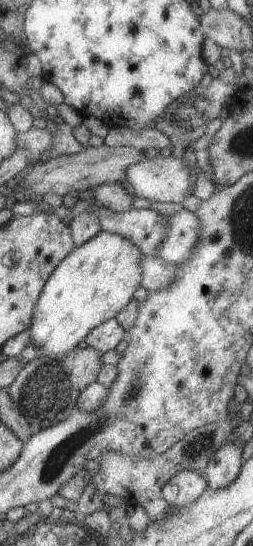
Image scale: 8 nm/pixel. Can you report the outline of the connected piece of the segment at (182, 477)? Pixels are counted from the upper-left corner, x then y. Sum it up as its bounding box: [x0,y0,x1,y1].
[161,470,207,508]

